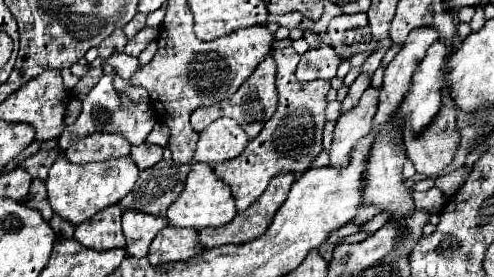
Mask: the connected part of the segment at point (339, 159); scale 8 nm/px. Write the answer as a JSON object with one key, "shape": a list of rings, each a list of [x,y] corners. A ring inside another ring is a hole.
{"shape":[[[369,86],[361,96],[359,104],[341,114],[341,118],[337,120],[333,144],[329,150],[331,166],[345,166],[353,146],[363,136],[369,134],[371,120],[375,118],[375,112],[377,112],[377,104],[379,104],[379,90]]]}

